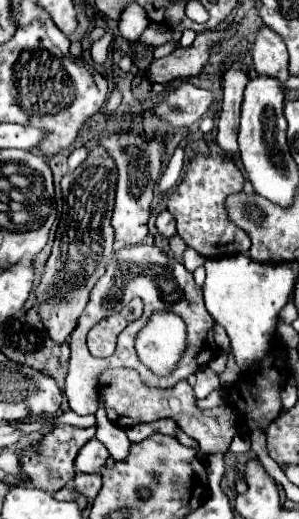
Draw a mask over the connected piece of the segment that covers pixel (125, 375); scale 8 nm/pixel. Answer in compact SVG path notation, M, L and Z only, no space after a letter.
M110 367L104 369L98 377L98 391L104 397L104 405L106 405L106 413L110 417L110 421L116 427L128 429L132 425L138 423L150 423L154 419L164 419L164 417L172 417L178 427L192 437L198 445L200 445L200 455L210 457L210 455L228 455L230 453L230 443L232 437L236 435L236 421L234 421L234 411L228 405L222 405L218 409L210 409L210 411L200 411L194 405L194 391L188 385L188 381L180 381L178 385L170 387L170 389L160 389L160 387L148 387L136 369L126 369L126 367Z

